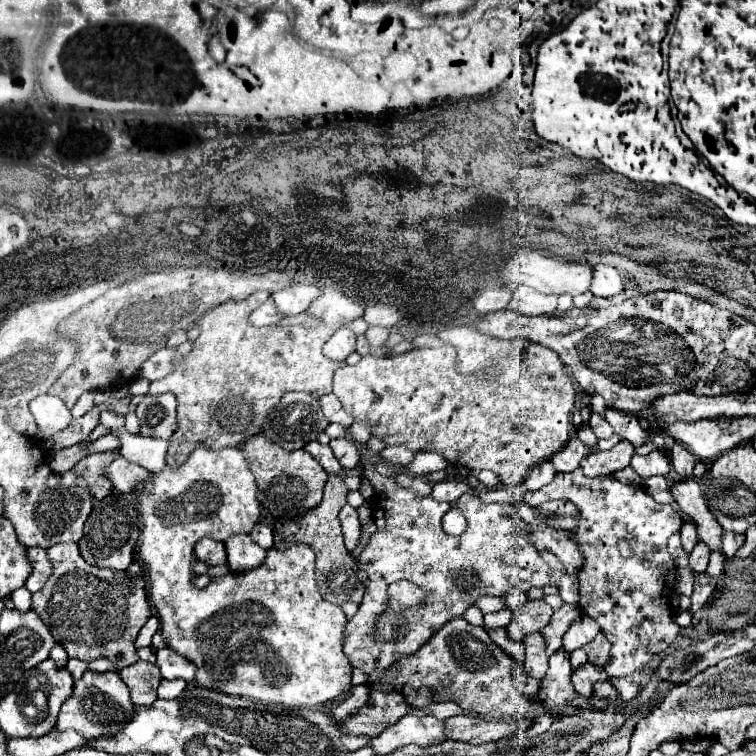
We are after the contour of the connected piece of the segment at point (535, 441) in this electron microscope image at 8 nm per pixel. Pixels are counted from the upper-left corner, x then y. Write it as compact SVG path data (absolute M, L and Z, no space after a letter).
M530 343L528 353L524 355L522 375L520 375L518 383L512 383L512 385L498 385L492 379L460 375L460 373L456 373L454 361L456 361L456 351L454 351L452 345L442 345L438 349L412 349L408 353L394 355L394 357L372 357L372 355L366 355L356 365L344 365L344 367L340 367L336 371L332 393L340 399L340 403L344 405L344 411L350 413L354 417L354 421L368 421L368 425L372 425L372 435L382 439L386 447L388 445L402 445L402 447L408 447L414 453L416 451L432 451L432 453L440 453L450 465L456 465L456 467L490 469L490 471L496 473L496 477L500 479L502 485L518 485L520 481L524 481L524 477L528 475L528 471L532 467L536 467L538 463L550 459L554 453L558 453L568 443L568 437L570 437L568 433L572 431L570 415L572 415L572 409L574 409L574 401L576 401L576 389L574 389L574 381L572 381L570 373L566 371L564 363L558 359L558 355L552 349L546 349L542 345Z

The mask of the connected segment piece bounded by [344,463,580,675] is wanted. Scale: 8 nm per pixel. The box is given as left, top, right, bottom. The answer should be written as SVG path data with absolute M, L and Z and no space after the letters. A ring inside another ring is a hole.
M372 463L364 465L364 475L376 491L374 523L378 525L378 531L370 537L368 547L358 557L362 571L368 573L368 591L356 615L346 625L344 653L350 657L352 667L362 669L368 675L392 667L402 655L416 653L446 621L462 617L462 613L474 605L476 597L504 597L514 585L520 585L522 589L556 585L564 603L578 605L578 577L550 569L540 559L536 547L520 533L524 523L512 503L482 503L472 491L464 493L454 503L440 503L400 487L392 477L380 475ZM448 509L458 509L466 519L468 527L458 537L448 535L442 529L442 517ZM506 549L515 550L514 554L519 558L516 565L510 565L510 557L504 554ZM396 581L416 583L426 591L426 603L420 609L422 617L408 623L408 633L402 641L380 643L376 623L388 599L388 585Z

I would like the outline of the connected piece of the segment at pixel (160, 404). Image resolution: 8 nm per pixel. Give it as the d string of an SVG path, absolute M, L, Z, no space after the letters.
M172 393L144 395L136 415L140 419L140 435L168 439L176 431L176 397Z

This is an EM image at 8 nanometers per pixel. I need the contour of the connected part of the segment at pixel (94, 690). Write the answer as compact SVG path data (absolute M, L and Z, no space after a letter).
M88 669L82 675L82 679L74 681L72 697L68 697L68 701L64 701L64 705L60 707L56 729L58 731L74 729L84 739L114 735L124 727L124 723L132 717L132 713L134 713L134 705L130 701L128 687L124 685L124 681L120 679L118 673L116 671L96 673L96 671Z

